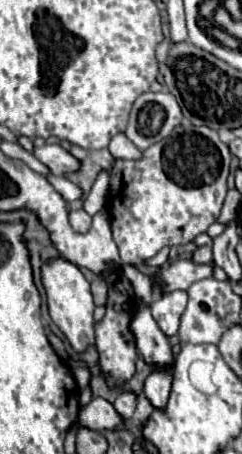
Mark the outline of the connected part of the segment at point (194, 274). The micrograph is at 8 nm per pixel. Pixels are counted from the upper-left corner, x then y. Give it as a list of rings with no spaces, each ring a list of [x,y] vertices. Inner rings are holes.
[[[176,260],[168,268],[160,270],[160,274],[164,274],[164,282],[168,282],[168,292],[186,290],[190,284],[202,278],[210,278],[212,272],[212,264],[196,264],[192,260]]]

